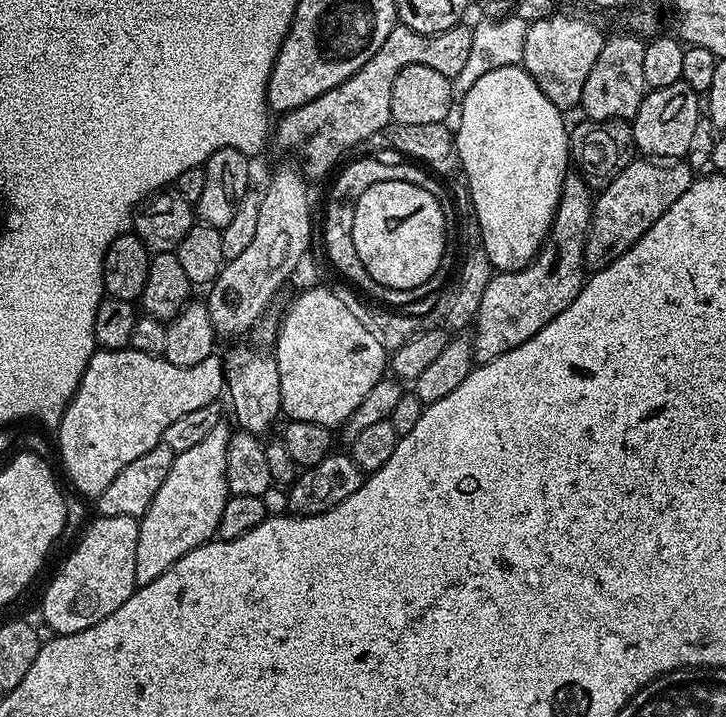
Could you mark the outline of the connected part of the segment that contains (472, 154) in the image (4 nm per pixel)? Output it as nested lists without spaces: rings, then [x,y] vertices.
[[[520,64],[502,66],[498,70],[490,70],[490,74],[482,74],[482,78],[478,78],[478,82],[474,82],[474,86],[470,86],[468,93],[459,101],[458,116],[459,112],[460,125],[455,125],[454,128],[456,153],[462,162],[462,170],[466,174],[470,186],[470,198],[474,202],[476,211],[478,240],[484,243],[481,244],[482,251],[488,255],[496,272],[517,272],[519,268],[525,268],[544,247],[544,239],[548,237],[548,231],[560,201],[562,182],[570,172],[570,132],[566,124],[564,128],[565,113],[556,108],[554,102],[550,102],[550,98],[546,98],[546,94],[542,94],[542,90],[538,90],[538,82],[534,82],[534,78],[530,78],[530,74]]]

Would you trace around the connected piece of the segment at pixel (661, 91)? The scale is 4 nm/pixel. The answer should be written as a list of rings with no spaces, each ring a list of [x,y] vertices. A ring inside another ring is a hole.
[[[685,80],[674,82],[674,86],[651,89],[645,95],[642,106],[638,106],[638,114],[630,121],[635,151],[648,158],[687,157],[700,128],[700,116],[702,120],[701,97]]]

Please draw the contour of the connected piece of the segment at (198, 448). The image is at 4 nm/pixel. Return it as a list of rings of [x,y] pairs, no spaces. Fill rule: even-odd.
[[[221,422],[214,426],[214,430],[210,430],[210,434],[206,434],[206,438],[202,438],[202,442],[197,442],[190,450],[176,453],[170,466],[170,474],[166,474],[166,482],[162,482],[158,494],[154,494],[154,502],[150,502],[146,514],[139,517],[138,550],[134,566],[137,585],[154,582],[154,578],[170,570],[170,566],[174,566],[178,558],[190,554],[190,550],[208,543],[217,535],[218,522],[222,518],[222,506],[226,506],[230,495],[226,482],[226,450],[229,435],[230,428],[227,428],[227,423]]]

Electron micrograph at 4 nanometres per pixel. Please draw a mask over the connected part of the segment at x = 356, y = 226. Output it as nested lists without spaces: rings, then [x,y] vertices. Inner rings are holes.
[[[379,180],[354,201],[351,211],[354,250],[374,282],[394,290],[410,290],[441,271],[448,232],[434,194],[414,186],[411,180]]]

